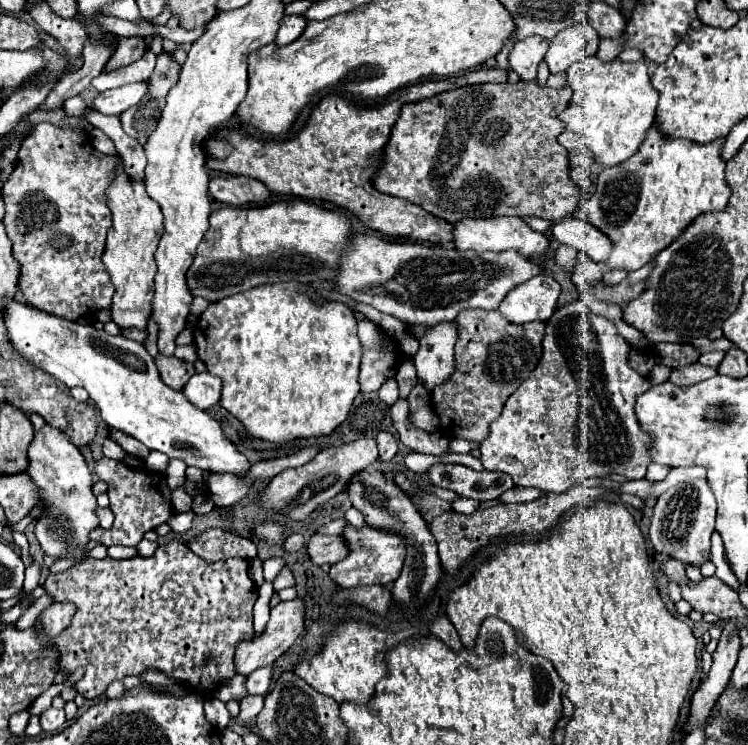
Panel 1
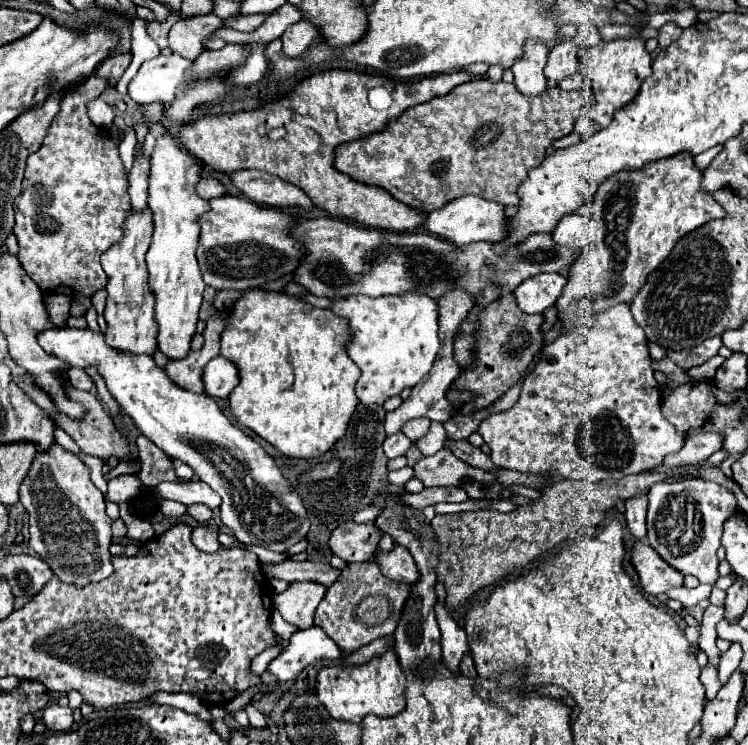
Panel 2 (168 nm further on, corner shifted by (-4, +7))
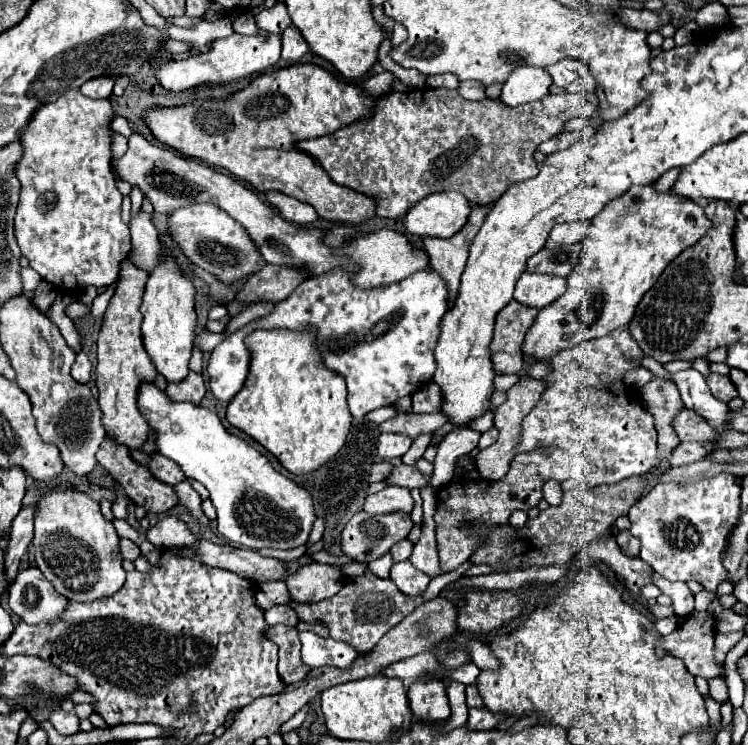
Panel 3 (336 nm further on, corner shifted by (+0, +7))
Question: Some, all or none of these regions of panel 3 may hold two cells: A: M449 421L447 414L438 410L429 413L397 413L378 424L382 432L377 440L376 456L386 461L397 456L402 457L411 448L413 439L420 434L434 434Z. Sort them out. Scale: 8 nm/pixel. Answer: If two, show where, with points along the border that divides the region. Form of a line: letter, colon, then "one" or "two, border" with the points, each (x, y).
A: two, border (382, 433), (403, 433), (412, 439)

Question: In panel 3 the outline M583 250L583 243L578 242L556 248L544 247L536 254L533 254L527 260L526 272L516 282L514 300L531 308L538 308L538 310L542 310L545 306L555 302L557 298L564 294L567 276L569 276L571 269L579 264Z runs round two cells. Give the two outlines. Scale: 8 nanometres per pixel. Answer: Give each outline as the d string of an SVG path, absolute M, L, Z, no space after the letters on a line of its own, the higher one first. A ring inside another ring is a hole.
M582 242L556 248L544 247L529 257L526 271L529 273L553 274L567 279L571 269L579 264L583 250Z
M525 272L514 289L514 300L531 308L542 310L564 294L566 278L545 273Z

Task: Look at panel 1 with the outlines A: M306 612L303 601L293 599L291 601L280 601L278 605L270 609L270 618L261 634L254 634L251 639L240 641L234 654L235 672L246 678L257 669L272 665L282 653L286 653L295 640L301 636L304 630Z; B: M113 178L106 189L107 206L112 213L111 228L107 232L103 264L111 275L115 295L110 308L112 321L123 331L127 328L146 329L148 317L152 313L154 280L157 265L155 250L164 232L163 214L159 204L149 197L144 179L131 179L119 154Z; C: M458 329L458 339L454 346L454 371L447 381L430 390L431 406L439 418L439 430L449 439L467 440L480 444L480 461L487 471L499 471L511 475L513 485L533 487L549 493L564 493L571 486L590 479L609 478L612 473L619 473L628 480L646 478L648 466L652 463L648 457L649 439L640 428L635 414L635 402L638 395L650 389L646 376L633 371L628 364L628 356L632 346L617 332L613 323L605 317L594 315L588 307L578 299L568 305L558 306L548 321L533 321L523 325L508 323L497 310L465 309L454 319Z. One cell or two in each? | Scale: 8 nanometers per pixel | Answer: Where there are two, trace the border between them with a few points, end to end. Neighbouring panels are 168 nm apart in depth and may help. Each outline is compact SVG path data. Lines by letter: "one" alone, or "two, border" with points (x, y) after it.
A: one
B: one
C: two, border (546, 322), (539, 360), (503, 403), (481, 444)

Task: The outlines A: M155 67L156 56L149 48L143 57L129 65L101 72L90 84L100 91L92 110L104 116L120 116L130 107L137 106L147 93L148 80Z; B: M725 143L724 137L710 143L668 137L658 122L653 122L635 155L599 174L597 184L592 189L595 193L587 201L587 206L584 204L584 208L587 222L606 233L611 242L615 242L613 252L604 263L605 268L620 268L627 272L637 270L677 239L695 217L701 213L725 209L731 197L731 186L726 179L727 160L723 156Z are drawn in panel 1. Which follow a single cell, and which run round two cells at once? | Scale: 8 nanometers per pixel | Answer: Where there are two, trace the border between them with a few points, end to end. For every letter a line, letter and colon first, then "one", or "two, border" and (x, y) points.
A: two, border (147, 81), (130, 82), (100, 91)
B: one

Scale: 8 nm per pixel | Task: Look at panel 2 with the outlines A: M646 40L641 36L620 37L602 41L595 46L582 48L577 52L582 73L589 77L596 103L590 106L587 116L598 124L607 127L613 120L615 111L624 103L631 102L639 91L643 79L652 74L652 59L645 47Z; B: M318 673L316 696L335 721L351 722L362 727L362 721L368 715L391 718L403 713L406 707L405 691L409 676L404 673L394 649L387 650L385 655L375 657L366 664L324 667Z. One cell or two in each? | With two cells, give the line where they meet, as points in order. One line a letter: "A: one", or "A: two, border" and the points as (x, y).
A: one
B: one

